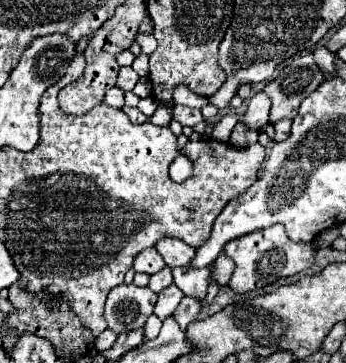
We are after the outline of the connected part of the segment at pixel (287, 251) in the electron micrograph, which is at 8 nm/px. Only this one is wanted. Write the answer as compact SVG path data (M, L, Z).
M281 223L265 227L265 229L257 229L249 235L241 235L237 239L231 239L223 251L235 261L235 273L229 281L229 287L235 293L247 293L247 291L271 285L277 279L297 275L315 263L313 245L301 243L301 241L291 241L285 233L285 227L281 227Z

